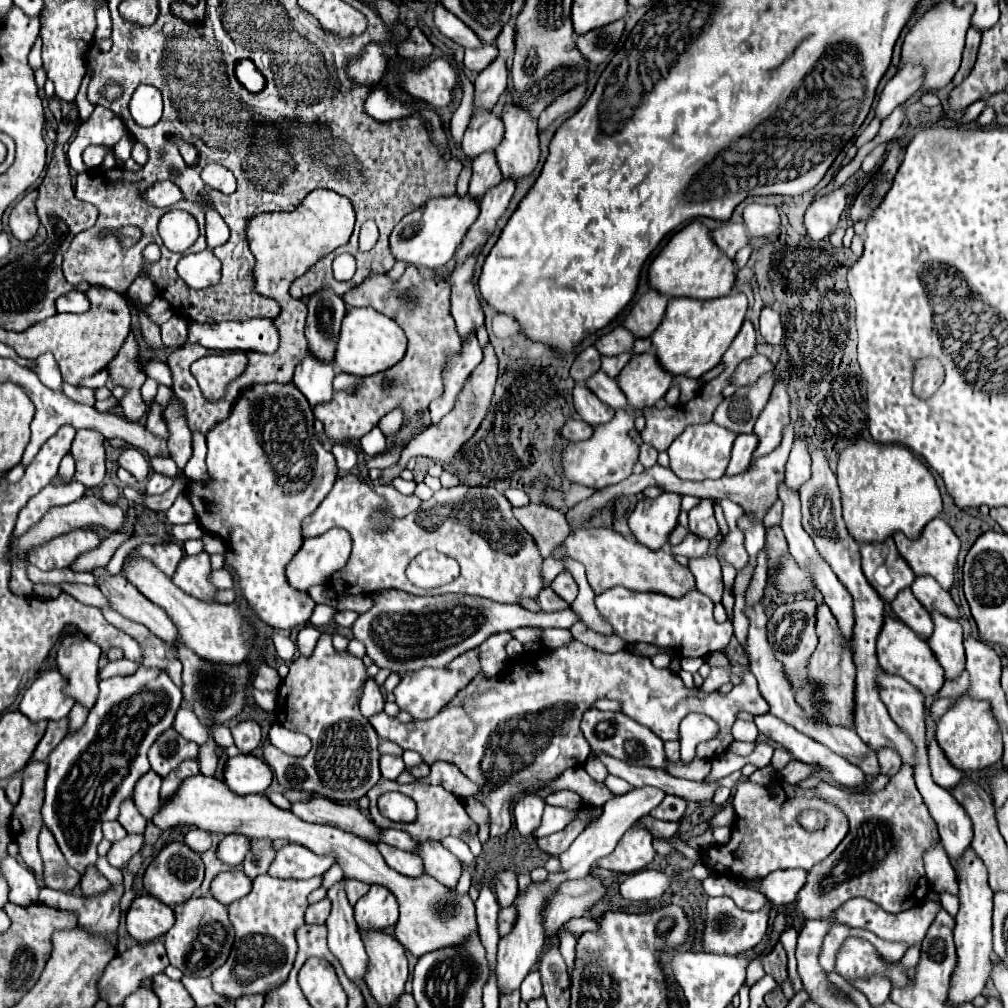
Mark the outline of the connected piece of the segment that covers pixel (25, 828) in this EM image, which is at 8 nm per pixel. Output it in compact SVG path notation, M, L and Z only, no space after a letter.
M31 760L23 770L23 794L11 816L11 832L19 842L19 854L25 864L35 872L37 882L43 886L43 860L37 850L37 836L43 826L41 804L45 796L47 764Z

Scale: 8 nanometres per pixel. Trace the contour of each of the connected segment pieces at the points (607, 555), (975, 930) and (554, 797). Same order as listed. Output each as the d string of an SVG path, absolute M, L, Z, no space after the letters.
M611 528L577 530L563 540L563 548L565 556L581 562L587 568L587 578L595 594L603 592L605 588L623 586L637 592L663 592L667 596L681 598L685 592L695 588L693 574L689 572L689 568L681 566L673 558L673 554L665 550L651 552L647 546L635 542L633 538L625 538Z
M969 848L963 858L957 862L957 880L961 890L961 908L955 916L955 946L957 946L957 966L953 980L949 984L949 1004L965 1004L979 996L991 974L991 908L993 908L993 890L987 884L987 868Z
M559 790L559 792L553 792L545 798L545 802L549 806L559 806L559 808L571 808L571 810L577 810L579 804L581 804L581 796L575 794L573 790Z

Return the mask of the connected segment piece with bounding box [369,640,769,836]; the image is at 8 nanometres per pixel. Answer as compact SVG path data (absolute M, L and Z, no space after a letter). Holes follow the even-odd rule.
M577 640L531 658L529 662L547 666L539 666L531 674L511 674L507 678L501 674L485 680L479 674L431 720L403 724L385 712L369 718L379 738L391 740L403 750L419 752L427 764L435 760L455 764L467 778L481 784L483 792L475 798L491 812L491 836L503 836L511 828L509 804L513 798L535 792L539 780L555 778L567 768L583 766L589 756L589 744L579 732L579 722L585 710L599 698L621 702L623 714L653 730L663 742L679 738L679 722L689 712L709 714L719 724L719 736L697 746L697 758L705 760L729 748L731 726L739 712L769 712L751 672L747 672L747 678L739 686L733 686L729 694L707 694L701 692L701 688L687 688L677 674L667 668L655 668L645 656L631 654L629 650L605 654ZM633 680L635 696L631 688Z

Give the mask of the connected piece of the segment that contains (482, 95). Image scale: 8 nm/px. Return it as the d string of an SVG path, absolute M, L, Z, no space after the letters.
M497 56L489 68L485 68L475 80L475 110L477 108L493 108L499 96L507 88L507 64L503 56Z

